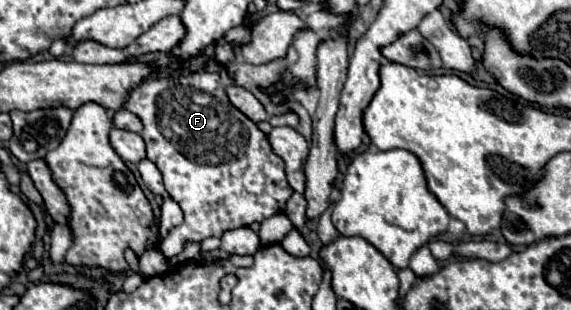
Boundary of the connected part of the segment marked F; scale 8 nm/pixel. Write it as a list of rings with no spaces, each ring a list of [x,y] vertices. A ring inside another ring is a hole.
[[[191,73],[187,77],[147,79],[143,85],[139,85],[139,89],[131,91],[125,109],[143,121],[145,129],[141,137],[145,137],[147,159],[157,165],[163,175],[165,191],[185,215],[185,221],[159,243],[159,251],[165,259],[179,255],[185,249],[185,243],[201,243],[207,237],[221,237],[229,229],[247,227],[253,221],[261,223],[283,211],[287,197],[293,193],[285,179],[285,163],[273,153],[269,139],[259,131],[259,127],[231,105],[225,87],[221,85],[219,73]],[[235,163],[247,163],[247,167],[239,173]]]

